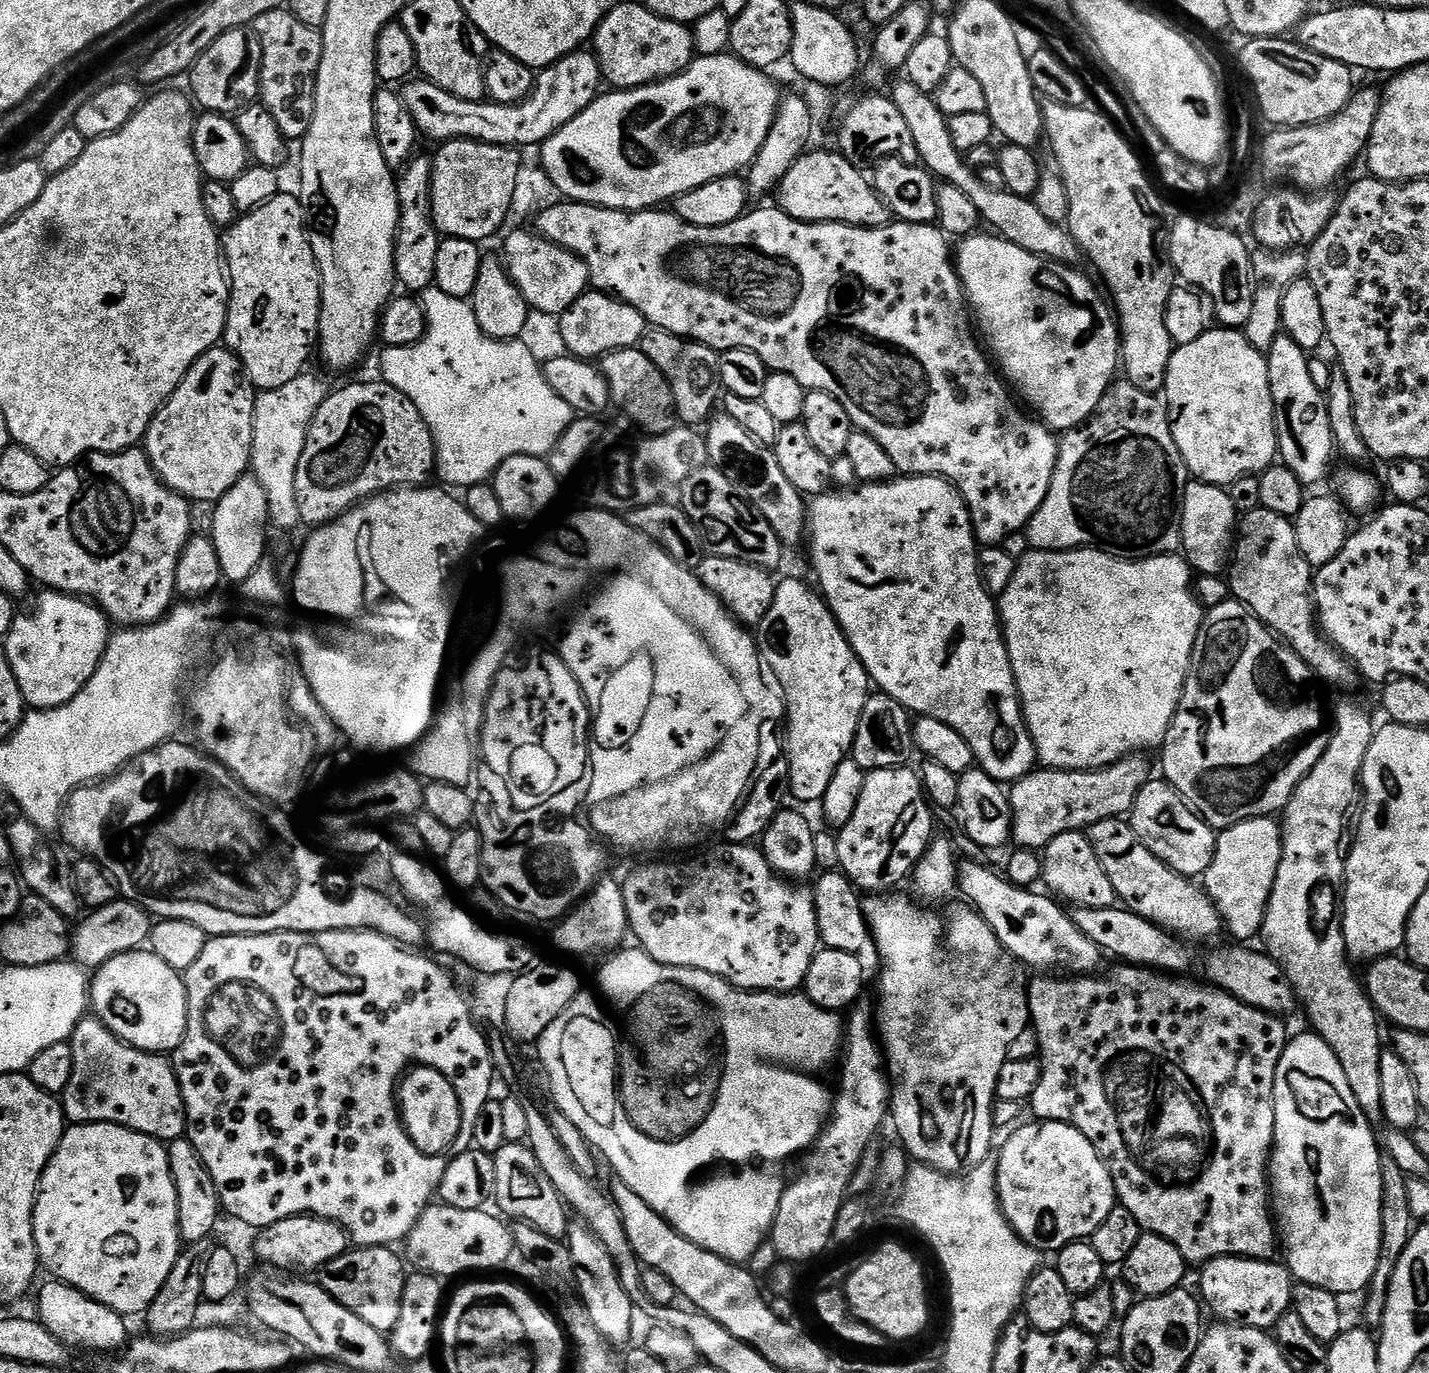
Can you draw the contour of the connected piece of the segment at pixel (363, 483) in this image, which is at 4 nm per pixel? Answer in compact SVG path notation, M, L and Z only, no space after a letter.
M383 382L348 384L326 397L308 427L294 474L294 498L298 502L298 514L305 525L316 526L377 492L397 486L427 485L431 481L428 479L433 479L435 470L436 447L432 435L418 406L414 406L406 394Z

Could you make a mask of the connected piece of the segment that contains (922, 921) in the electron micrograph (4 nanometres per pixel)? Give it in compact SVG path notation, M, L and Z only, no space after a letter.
M872 894L864 900L864 917L868 920L868 931L874 941L874 948L880 951L880 960L884 965L880 968L880 1005L874 1008L874 1024L878 1029L878 1039L886 1061L886 1075L890 1081L890 1124L896 1127L900 1135L899 1143L913 1161L933 1168L939 1172L960 1174L969 1168L976 1168L983 1160L989 1159L992 1152L992 1109L996 1107L996 1087L998 1074L1007 1062L1010 1045L1014 1038L1022 1034L1022 1030L1030 1027L1028 1015L1029 973L1025 965L1015 960L1011 954L998 942L994 930L982 919L980 913L971 906L963 906L948 920L948 929L944 932L944 924L936 912L927 912L911 895Z

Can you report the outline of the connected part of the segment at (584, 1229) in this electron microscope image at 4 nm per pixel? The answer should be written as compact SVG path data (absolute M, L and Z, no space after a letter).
M579 1218L569 1223L566 1243L572 1259L571 1279L576 1280L576 1292L580 1295L577 1296L579 1303L584 1305L584 1309L590 1314L590 1320L608 1344L627 1345L631 1341L634 1307L629 1294L626 1294L625 1287L622 1286L621 1279L618 1278L618 1269L609 1251Z

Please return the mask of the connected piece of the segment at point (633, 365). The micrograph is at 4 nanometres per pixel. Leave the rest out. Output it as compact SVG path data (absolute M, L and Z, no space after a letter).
M639 347L623 348L601 357L600 369L609 384L611 403L618 406L646 436L661 436L676 427L676 403L670 384Z

